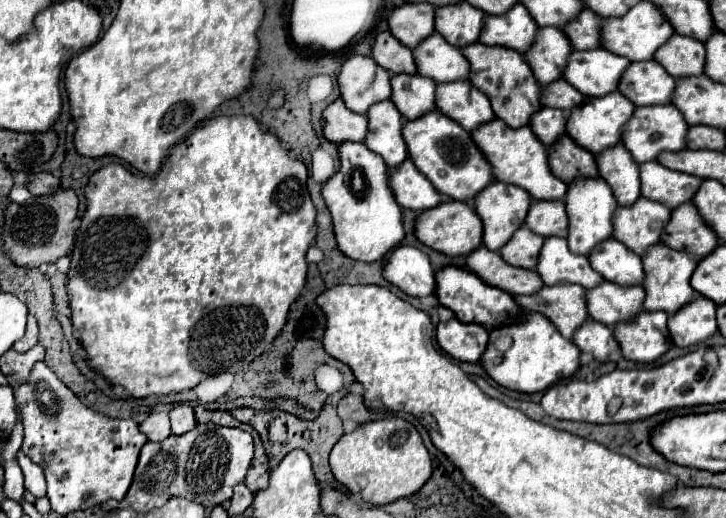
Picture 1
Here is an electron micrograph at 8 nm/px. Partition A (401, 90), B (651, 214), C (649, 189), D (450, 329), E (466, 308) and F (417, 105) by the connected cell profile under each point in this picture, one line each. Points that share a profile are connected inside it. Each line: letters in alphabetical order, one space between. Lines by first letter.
A F
B
C
D
E

